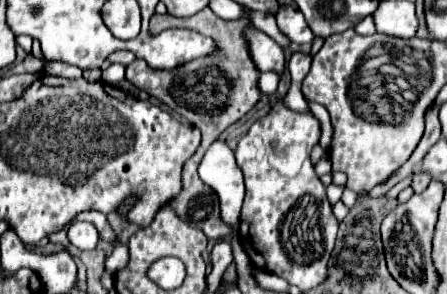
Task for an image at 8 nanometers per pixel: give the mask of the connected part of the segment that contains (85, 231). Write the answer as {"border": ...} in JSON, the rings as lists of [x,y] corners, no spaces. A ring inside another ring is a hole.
{"border":[[[73,222],[67,230],[67,238],[79,250],[93,250],[99,240],[99,232],[89,222]]]}

